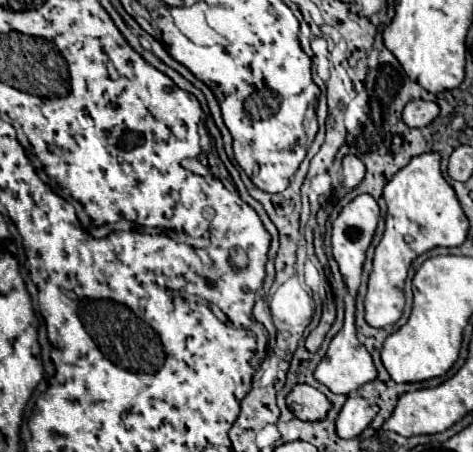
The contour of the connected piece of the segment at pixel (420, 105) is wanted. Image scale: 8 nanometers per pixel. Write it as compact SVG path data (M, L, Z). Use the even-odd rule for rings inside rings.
M411 100L405 108L403 108L403 122L409 128L423 128L427 124L431 124L439 114L439 106L435 102L427 102L427 100Z

